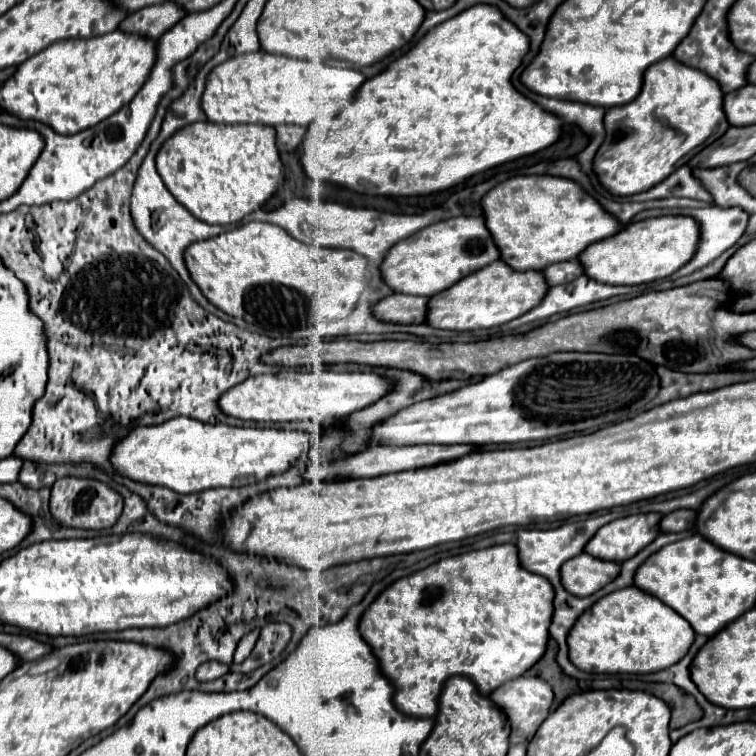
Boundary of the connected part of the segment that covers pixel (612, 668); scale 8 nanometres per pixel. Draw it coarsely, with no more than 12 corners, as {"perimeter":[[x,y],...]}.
{"perimeter":[[626,587],[568,637],[586,673],[656,673],[694,641],[658,597]]}

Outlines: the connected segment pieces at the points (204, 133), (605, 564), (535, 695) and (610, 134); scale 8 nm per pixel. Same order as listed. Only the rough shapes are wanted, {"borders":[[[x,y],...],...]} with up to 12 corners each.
{"borders":[[[192,123],[156,155],[198,219],[242,221],[282,185],[276,129]],[[588,553],[562,565],[562,585],[588,597],[614,581],[620,563]],[[538,677],[500,685],[490,699],[510,723],[510,745],[530,743],[552,689]],[[672,57],[604,115],[612,195],[664,181],[730,129],[718,81]]]}

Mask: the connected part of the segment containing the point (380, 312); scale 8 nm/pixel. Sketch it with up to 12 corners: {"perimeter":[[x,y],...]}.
{"perimeter":[[394,293],[374,305],[390,323],[424,323],[428,297]]}

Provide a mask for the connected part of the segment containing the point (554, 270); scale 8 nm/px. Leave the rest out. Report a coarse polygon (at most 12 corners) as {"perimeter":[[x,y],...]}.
{"perimeter":[[578,259],[546,267],[548,285],[562,285],[584,275]]}

